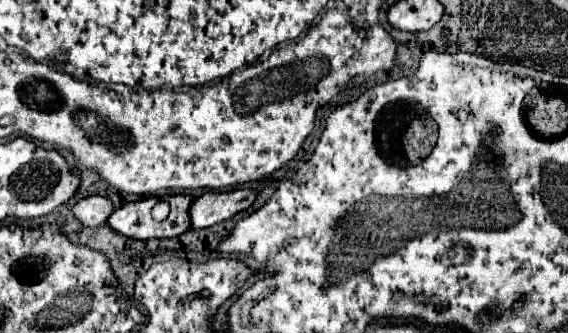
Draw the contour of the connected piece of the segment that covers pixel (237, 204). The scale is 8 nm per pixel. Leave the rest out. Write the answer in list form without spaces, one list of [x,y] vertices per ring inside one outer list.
[[[234,189],[234,191],[208,191],[202,197],[198,197],[190,207],[192,227],[212,227],[216,223],[222,223],[236,213],[248,209],[256,201],[258,191],[254,189]]]

